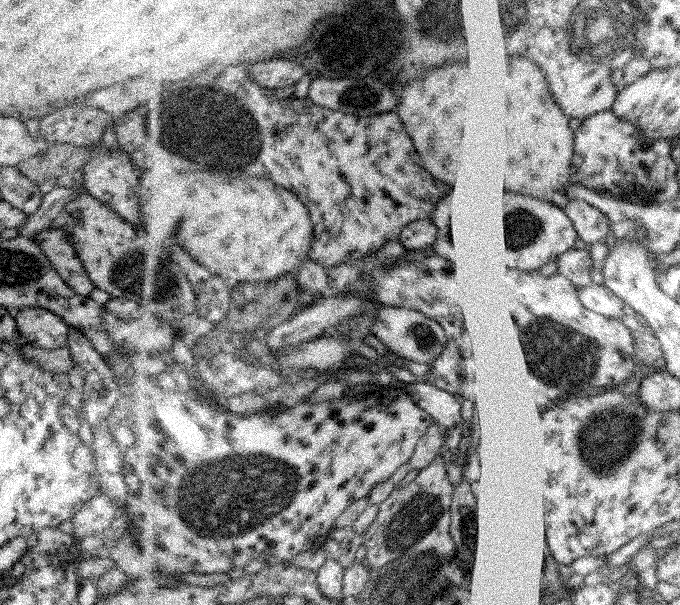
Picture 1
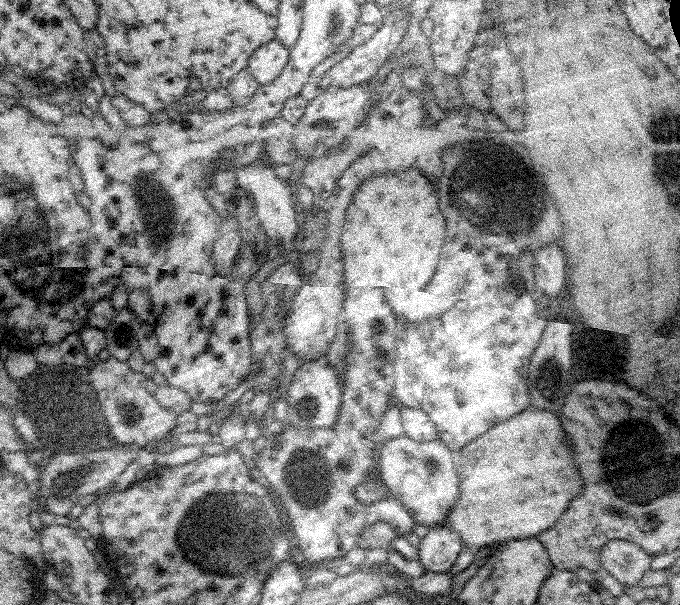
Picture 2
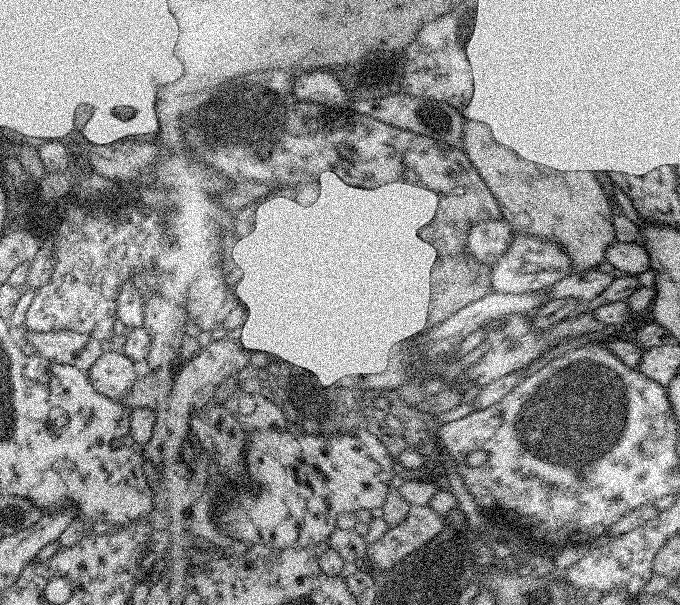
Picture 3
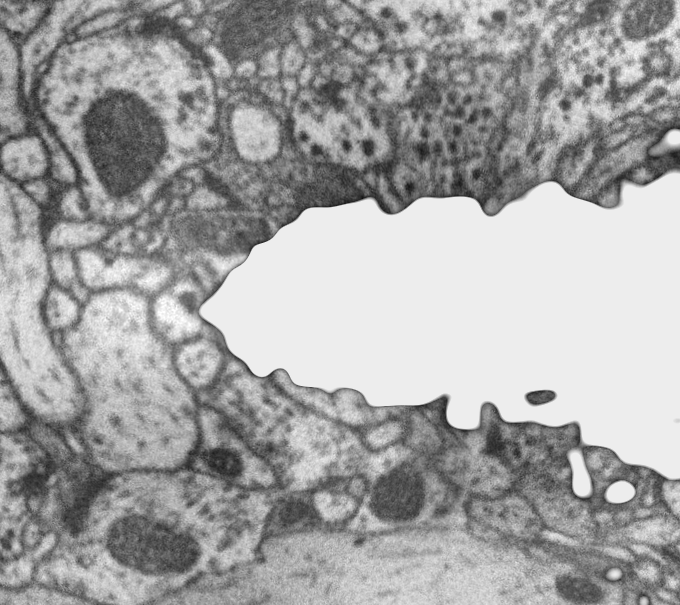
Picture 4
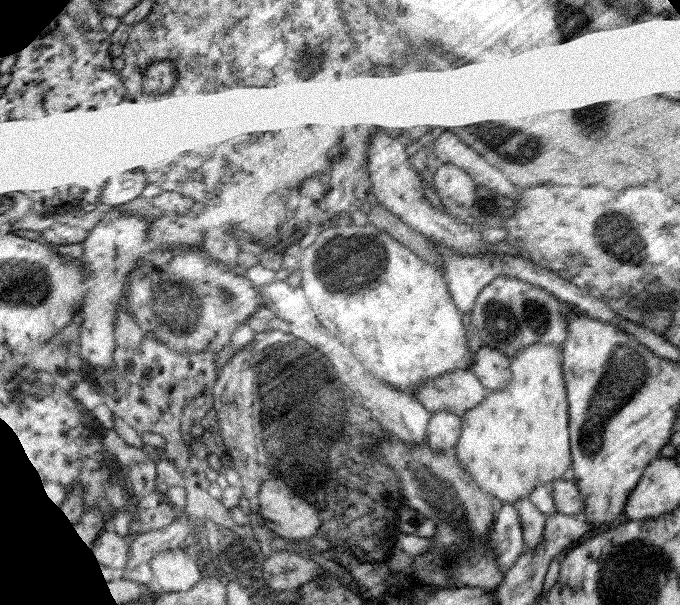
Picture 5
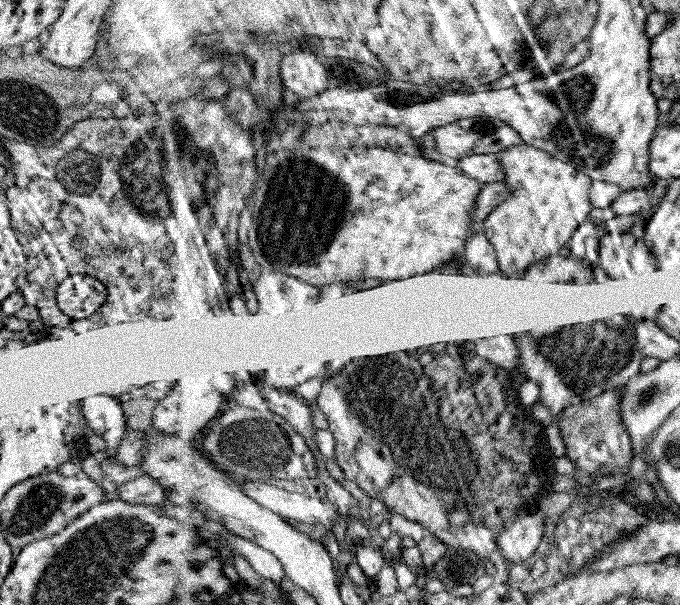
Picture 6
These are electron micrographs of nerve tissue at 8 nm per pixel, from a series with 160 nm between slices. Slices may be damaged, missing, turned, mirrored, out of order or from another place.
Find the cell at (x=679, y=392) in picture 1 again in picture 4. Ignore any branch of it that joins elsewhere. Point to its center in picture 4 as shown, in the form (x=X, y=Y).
(x=24, y=157)

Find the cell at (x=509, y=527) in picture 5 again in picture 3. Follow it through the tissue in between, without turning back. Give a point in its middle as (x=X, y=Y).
(x=586, y=438)

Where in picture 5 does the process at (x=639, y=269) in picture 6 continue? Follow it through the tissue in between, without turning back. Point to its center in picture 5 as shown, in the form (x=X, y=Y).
(x=533, y=524)

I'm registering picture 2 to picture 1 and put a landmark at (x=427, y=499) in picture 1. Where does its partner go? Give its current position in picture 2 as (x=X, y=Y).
(x=143, y=420)

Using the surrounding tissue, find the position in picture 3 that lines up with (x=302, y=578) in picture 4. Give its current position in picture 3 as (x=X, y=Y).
(x=340, y=19)

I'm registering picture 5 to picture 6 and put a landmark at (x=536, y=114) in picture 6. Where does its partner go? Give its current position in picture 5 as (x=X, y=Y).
(x=589, y=355)

